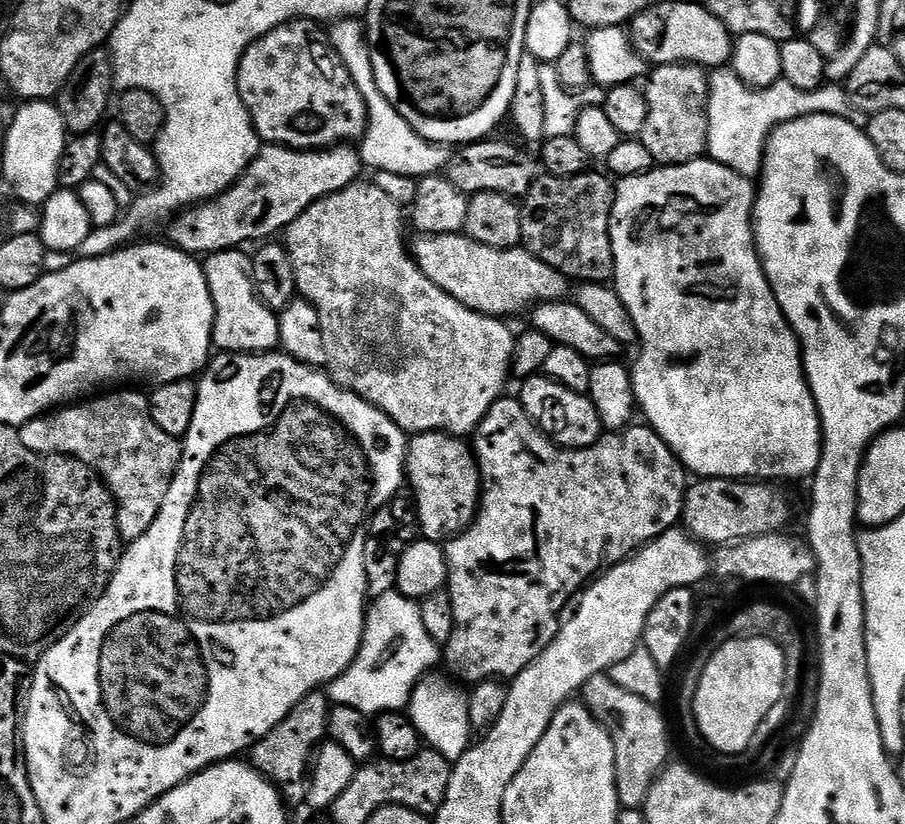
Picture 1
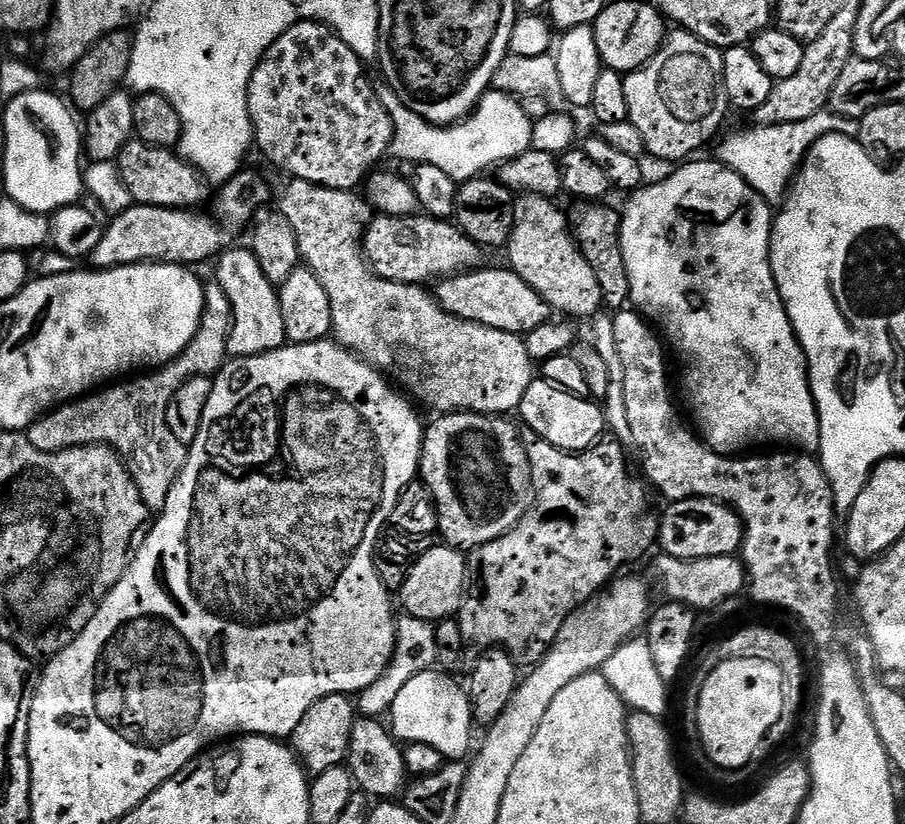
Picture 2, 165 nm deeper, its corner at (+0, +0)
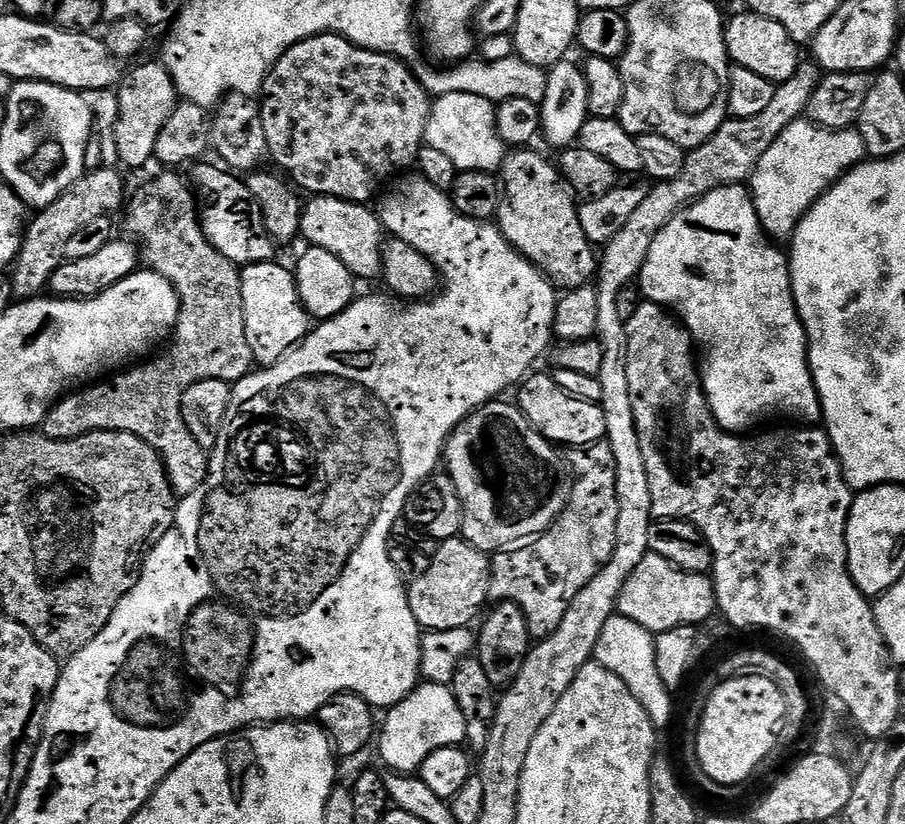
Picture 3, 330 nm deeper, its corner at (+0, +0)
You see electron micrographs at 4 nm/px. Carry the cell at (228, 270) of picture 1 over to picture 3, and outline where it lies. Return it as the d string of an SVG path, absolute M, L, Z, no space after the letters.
M277 262L245 264L240 268L242 310L246 322L246 342L257 365L279 362L292 351L310 331L310 317L302 306L296 290L296 277Z

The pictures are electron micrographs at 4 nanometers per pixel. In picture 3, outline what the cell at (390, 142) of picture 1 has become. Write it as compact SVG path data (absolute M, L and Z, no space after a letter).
M446 94L432 100L432 113L424 139L427 147L446 154L457 170L495 173L506 155L506 145L496 133L497 105L476 94Z

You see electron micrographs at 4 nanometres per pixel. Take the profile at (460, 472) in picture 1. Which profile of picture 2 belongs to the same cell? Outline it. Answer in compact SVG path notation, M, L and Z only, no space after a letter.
M446 412L435 417L433 424L429 423L424 430L424 445L420 451L420 471L419 479L423 480L425 486L430 490L432 500L436 503L436 513L440 523L438 532L442 537L443 543L450 548L461 550L475 550L484 544L494 542L502 538L514 527L519 520L528 512L534 503L534 493L532 491L532 463L528 461L528 451L524 448L524 437L521 429L511 424L511 419L504 416L483 416L480 412Z

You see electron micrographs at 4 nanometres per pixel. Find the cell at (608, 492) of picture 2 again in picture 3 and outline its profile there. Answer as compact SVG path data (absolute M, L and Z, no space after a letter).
M611 463L596 464L573 479L568 505L548 531L523 546L501 550L491 557L492 581L488 587L491 599L516 604L528 619L528 632L533 641L544 640L562 622L578 590L602 570L610 558L618 530L618 494L616 469Z

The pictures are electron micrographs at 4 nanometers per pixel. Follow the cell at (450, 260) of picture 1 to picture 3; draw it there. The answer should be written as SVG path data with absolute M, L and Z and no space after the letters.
M313 195L309 200L312 201L307 201L307 203L304 204L304 213L302 214L302 222L300 223L300 236L303 237L303 239L308 239L307 243L313 248L330 250L330 254L334 254L334 258L338 258L338 262L342 262L342 266L346 266L346 270L350 270L352 275L359 278L361 281L372 280L375 276L377 279L377 277L381 275L381 217L377 215L377 213L375 216L375 214L371 212L371 207L369 207L368 204L355 204L349 200L334 198L333 196Z

